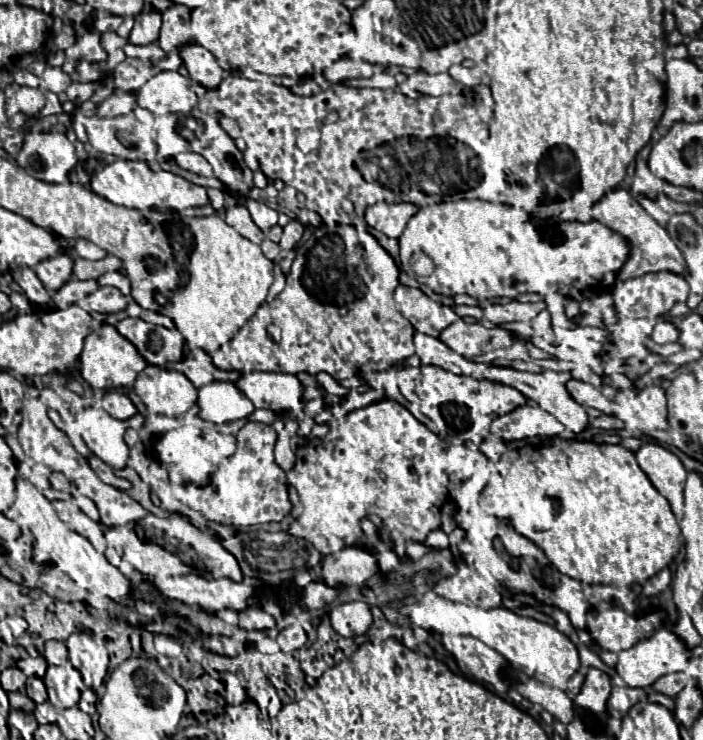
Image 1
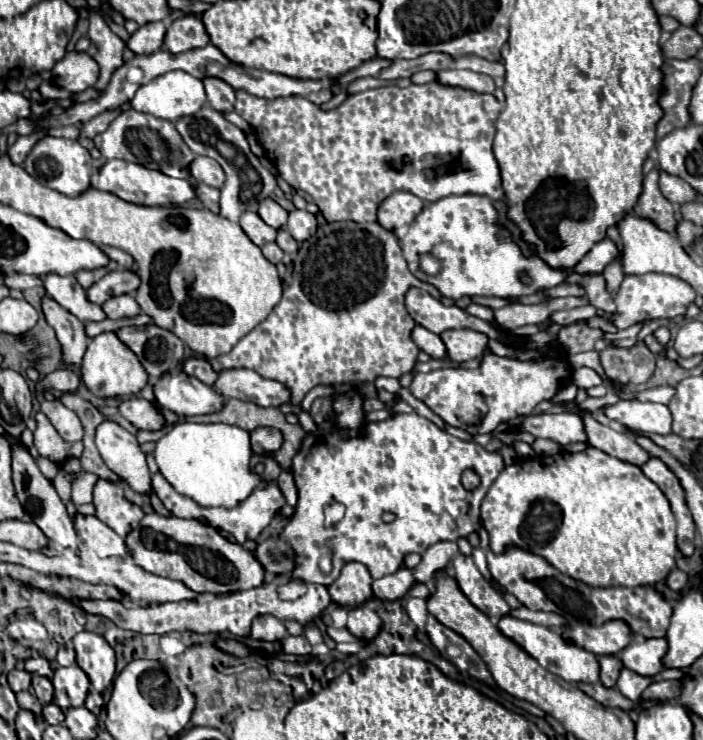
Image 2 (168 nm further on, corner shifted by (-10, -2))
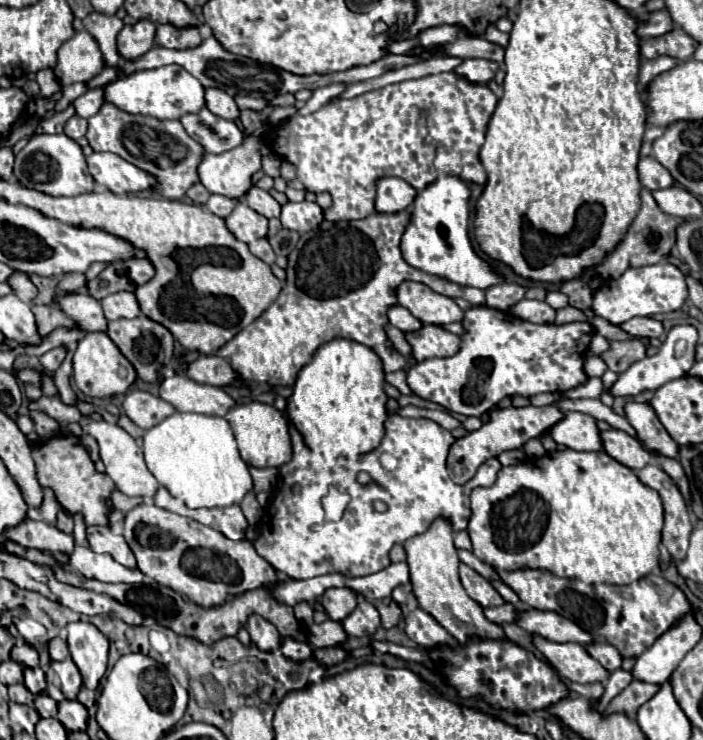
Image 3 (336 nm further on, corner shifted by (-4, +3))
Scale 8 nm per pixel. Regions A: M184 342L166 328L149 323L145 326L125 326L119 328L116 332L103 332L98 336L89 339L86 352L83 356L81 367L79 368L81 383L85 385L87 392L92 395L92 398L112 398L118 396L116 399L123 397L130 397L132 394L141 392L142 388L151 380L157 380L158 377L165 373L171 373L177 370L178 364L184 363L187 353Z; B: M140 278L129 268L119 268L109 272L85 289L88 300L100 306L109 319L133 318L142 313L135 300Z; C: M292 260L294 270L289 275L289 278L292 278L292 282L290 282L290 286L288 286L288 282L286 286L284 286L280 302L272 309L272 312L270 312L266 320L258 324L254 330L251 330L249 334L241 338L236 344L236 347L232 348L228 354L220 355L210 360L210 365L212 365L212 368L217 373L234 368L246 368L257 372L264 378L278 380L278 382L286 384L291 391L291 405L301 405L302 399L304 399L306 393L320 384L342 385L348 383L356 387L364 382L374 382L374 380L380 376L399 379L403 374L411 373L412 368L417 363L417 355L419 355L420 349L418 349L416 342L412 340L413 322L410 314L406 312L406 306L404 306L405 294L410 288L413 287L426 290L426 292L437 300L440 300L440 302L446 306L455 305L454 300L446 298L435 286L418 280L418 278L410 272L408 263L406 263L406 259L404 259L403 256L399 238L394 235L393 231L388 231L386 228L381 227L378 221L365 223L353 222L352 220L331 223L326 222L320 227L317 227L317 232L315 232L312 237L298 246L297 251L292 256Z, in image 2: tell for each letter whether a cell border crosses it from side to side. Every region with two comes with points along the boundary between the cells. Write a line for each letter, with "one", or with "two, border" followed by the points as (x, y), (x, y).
A: two, border (116, 332), (115, 334), (136, 356), (150, 380)
B: two, border (133, 294), (130, 292), (113, 295), (100, 306)
C: one

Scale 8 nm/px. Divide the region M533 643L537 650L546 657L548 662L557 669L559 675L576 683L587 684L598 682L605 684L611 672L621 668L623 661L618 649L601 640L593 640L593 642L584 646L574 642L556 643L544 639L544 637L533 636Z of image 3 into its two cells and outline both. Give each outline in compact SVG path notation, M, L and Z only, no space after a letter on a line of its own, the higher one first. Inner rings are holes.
M533 636L533 643L548 662L557 669L559 675L569 681L605 684L611 675L611 671L604 669L602 664L586 651L586 646L580 643L556 643L539 636Z
M593 640L585 646L590 656L599 661L604 669L614 672L616 669L621 668L623 658L619 655L618 649L610 644L601 640Z

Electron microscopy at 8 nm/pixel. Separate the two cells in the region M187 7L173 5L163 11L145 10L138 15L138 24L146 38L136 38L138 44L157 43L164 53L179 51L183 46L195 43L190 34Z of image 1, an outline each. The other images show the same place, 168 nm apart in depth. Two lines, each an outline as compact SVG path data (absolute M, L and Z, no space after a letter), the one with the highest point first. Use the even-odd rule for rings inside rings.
M173 5L160 12L162 16L162 27L158 37L157 46L162 48L164 53L179 51L183 46L195 43L190 34L188 24L189 11L187 7Z
M145 10L138 15L138 24L146 38L136 38L138 44L157 43L162 27L162 16L159 11Z

